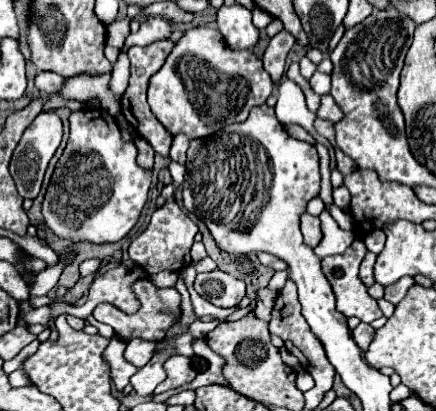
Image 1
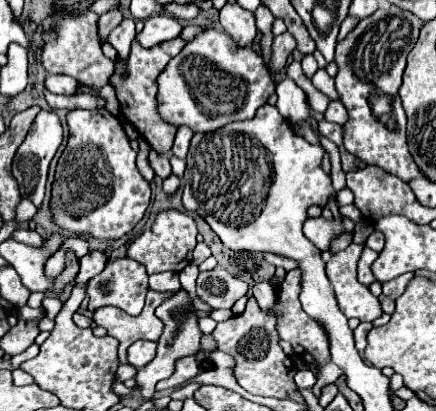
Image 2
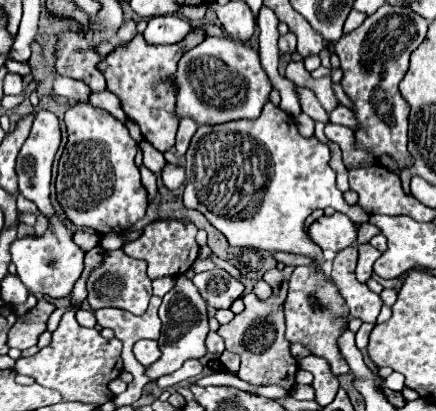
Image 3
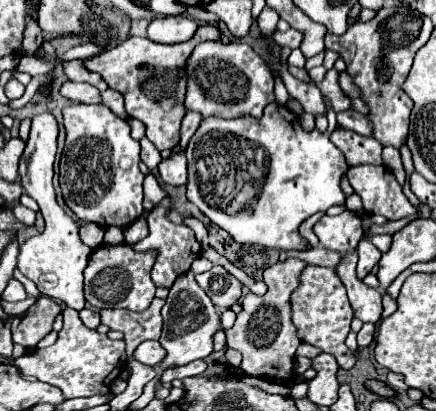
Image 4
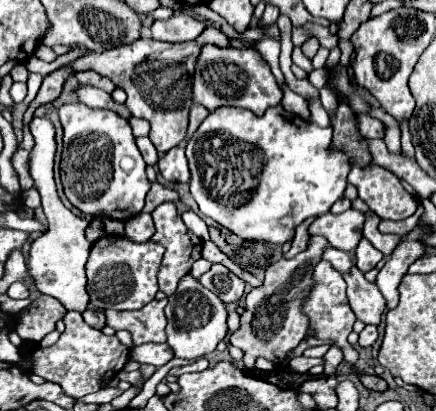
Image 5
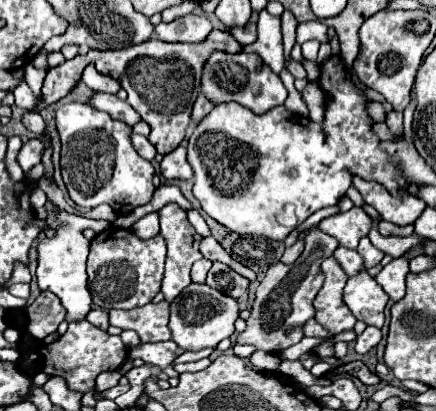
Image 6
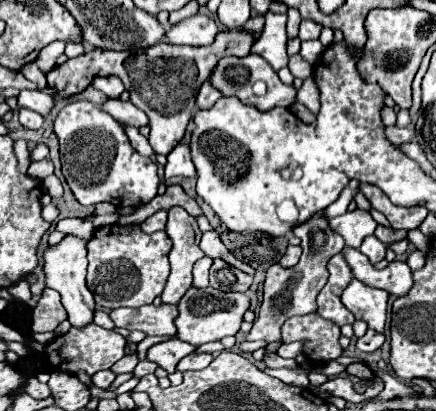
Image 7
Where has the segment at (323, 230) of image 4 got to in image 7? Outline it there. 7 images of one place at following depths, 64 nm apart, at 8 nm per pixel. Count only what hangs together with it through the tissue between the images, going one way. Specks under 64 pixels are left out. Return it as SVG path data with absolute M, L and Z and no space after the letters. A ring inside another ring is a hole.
M356 208L354 212L346 212L342 216L336 216L330 220L332 230L336 230L340 236L344 236L346 244L352 248L358 248L366 236L372 236L376 230L376 222L370 216L370 212Z

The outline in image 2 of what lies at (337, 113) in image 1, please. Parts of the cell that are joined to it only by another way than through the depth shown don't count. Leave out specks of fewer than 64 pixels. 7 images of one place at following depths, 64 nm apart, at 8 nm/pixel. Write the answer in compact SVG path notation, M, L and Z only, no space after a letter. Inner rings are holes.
M330 102L324 116L326 116L328 122L336 122L336 124L346 124L348 122L348 112L346 112L342 102Z

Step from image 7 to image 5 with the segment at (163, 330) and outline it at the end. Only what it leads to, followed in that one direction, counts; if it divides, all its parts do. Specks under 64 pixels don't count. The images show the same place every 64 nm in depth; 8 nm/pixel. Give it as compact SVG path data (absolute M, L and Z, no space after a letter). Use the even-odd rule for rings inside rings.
M152 300L140 310L132 312L106 312L106 324L114 330L128 330L134 338L134 346L144 342L166 342L166 316L164 306L168 300Z

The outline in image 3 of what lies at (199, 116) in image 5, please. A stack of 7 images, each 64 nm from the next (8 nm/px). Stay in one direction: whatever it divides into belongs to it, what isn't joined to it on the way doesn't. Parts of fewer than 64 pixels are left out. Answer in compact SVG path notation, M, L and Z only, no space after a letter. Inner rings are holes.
M182 118L180 120L180 128L178 128L178 136L176 136L176 146L174 146L180 156L186 154L188 144L190 144L196 128L198 128L198 124L196 124L194 118Z

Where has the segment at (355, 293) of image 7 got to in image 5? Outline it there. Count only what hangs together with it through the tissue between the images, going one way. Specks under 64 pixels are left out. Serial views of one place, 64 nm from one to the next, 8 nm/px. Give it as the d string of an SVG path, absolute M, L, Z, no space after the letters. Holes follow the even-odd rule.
M352 268L348 274L344 274L344 280L348 282L348 304L356 318L364 324L378 326L386 308L386 300L378 286L368 282L358 268Z

